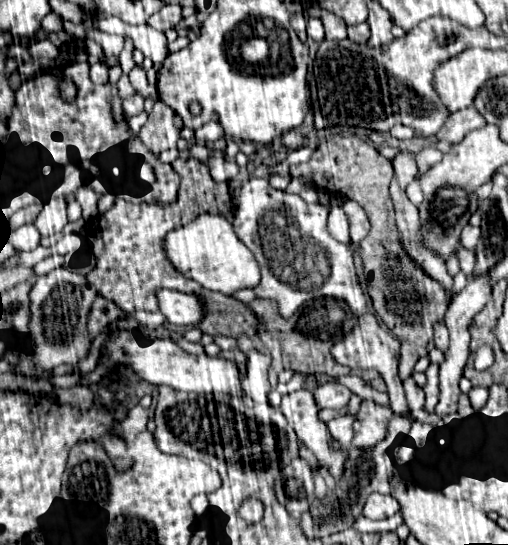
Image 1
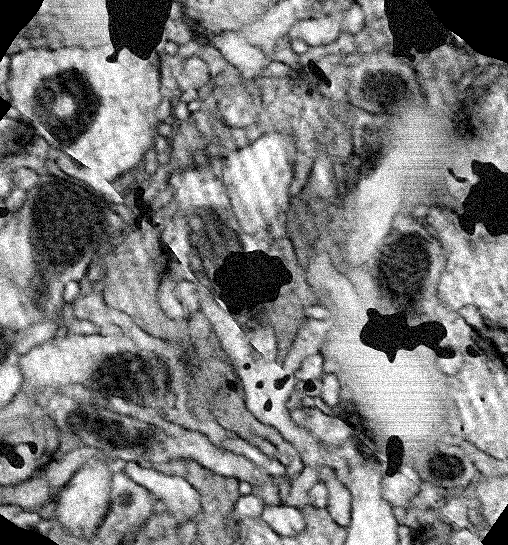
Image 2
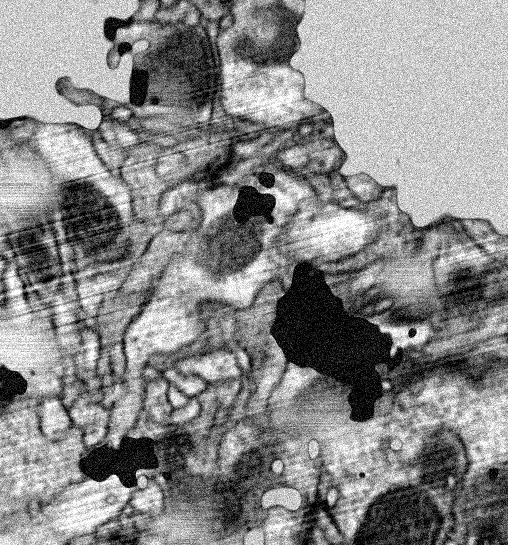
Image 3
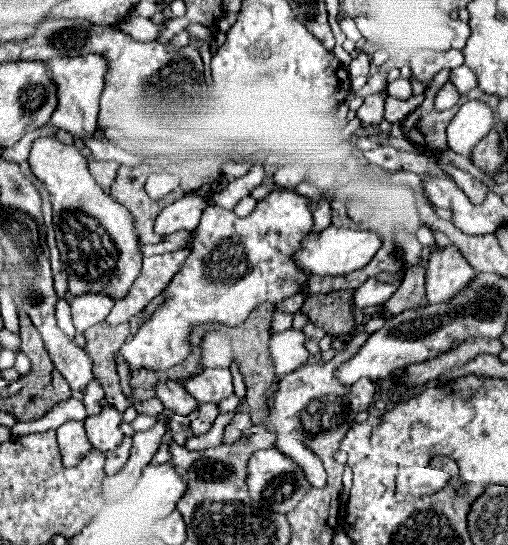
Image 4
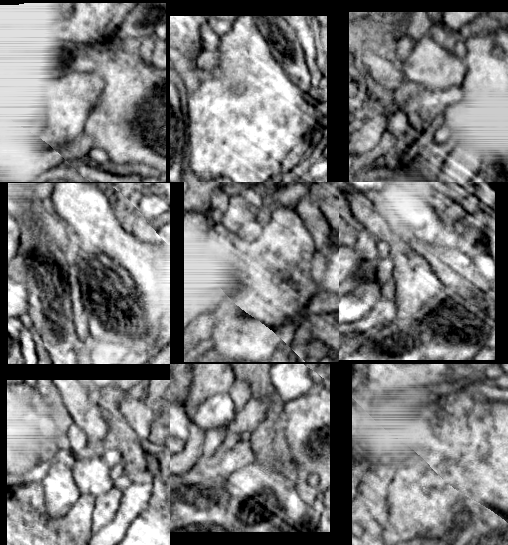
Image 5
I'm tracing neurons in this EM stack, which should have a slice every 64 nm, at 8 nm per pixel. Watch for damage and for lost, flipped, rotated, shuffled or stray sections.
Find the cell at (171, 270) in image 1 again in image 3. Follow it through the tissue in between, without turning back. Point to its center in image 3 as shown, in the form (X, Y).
(398, 240)

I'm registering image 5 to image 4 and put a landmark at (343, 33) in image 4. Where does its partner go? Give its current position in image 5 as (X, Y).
(319, 71)

